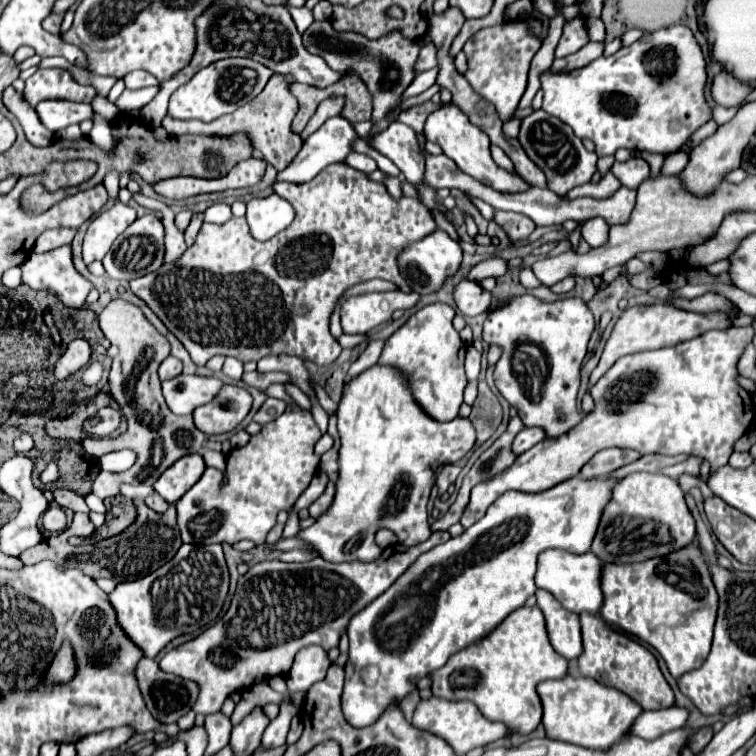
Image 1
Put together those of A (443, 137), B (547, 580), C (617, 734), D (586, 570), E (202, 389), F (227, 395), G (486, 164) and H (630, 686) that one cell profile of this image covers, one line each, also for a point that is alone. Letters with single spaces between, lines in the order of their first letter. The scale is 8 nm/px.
A G
B D
C
E
F
H

